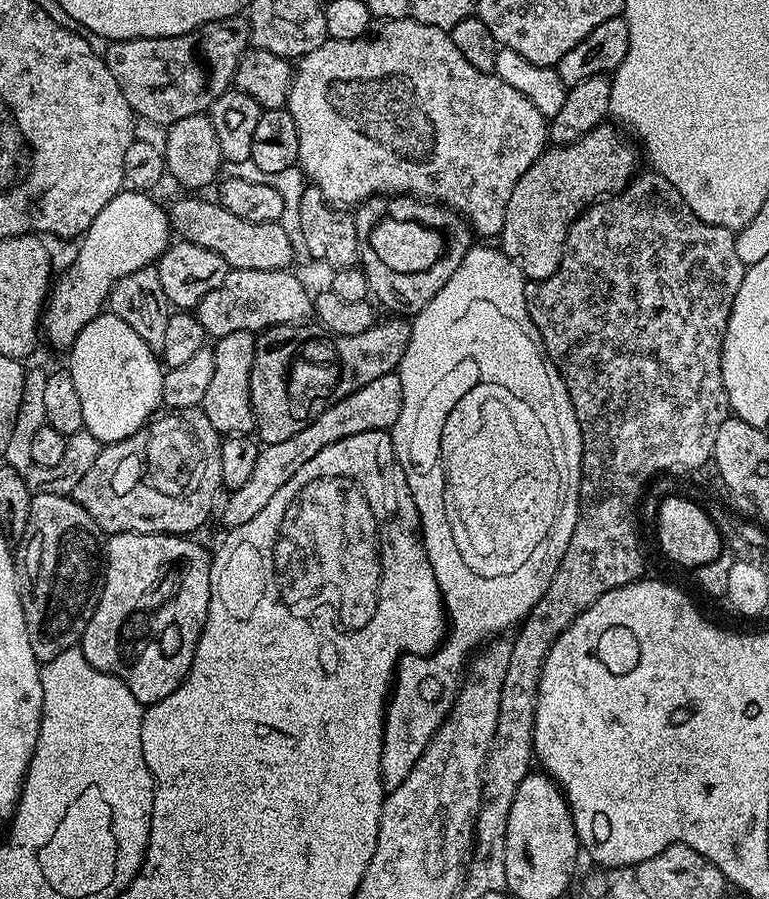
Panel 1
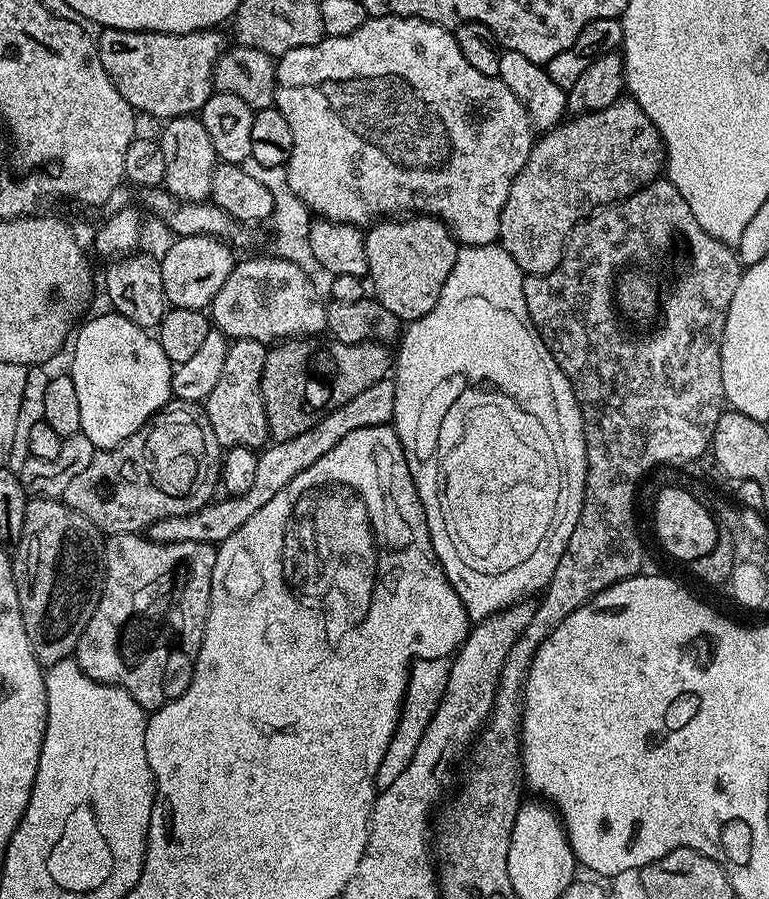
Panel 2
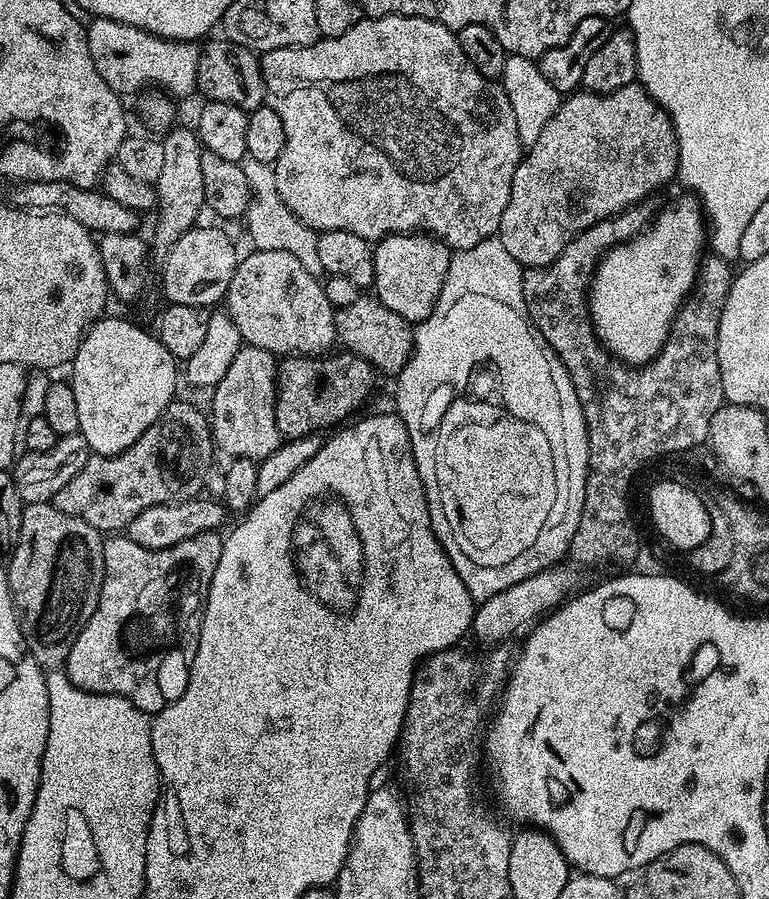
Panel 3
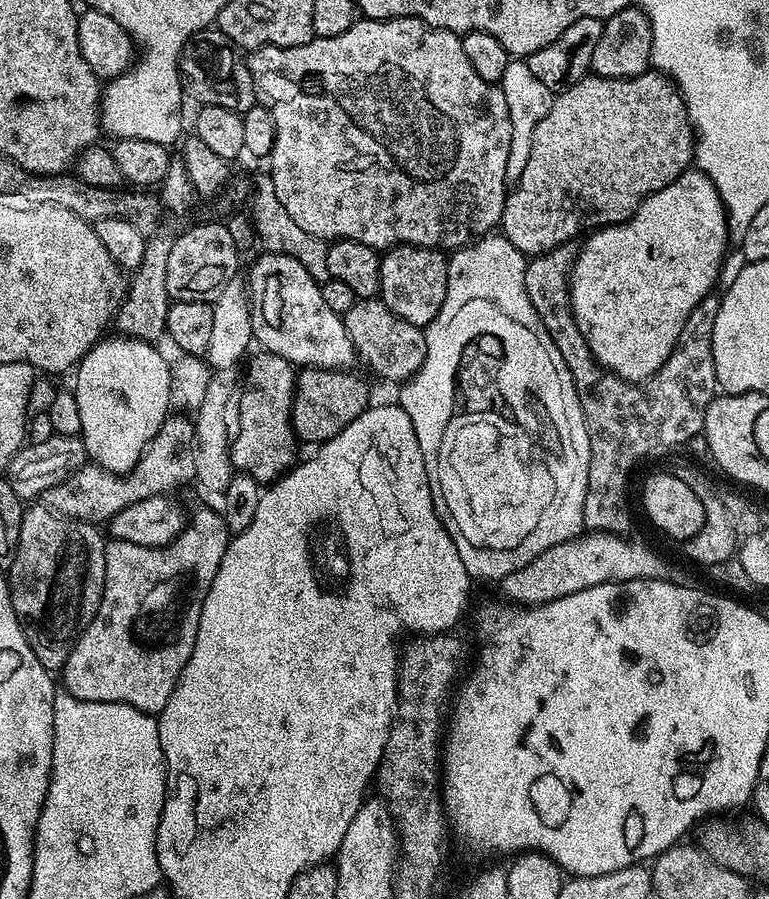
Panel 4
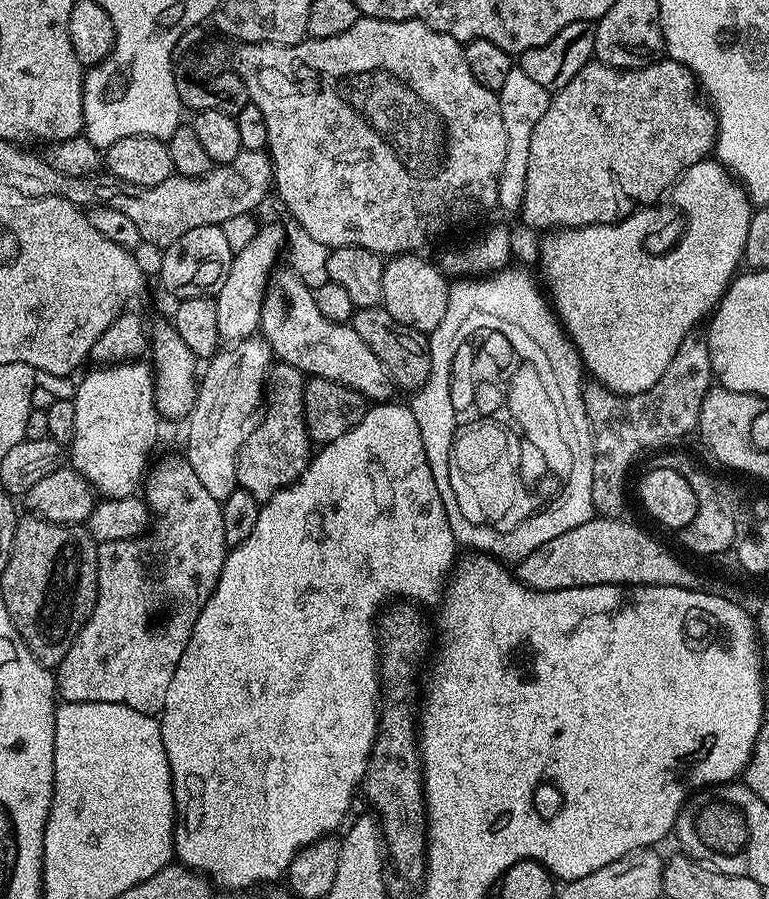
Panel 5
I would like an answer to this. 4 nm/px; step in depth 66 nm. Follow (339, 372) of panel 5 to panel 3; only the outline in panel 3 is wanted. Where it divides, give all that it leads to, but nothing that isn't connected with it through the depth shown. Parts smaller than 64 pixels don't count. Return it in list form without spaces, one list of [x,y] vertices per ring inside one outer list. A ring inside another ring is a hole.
[[[282,250],[250,251],[248,257],[241,259],[234,270],[234,278],[230,278],[228,293],[222,304],[228,316],[238,326],[241,341],[253,344],[262,350],[270,350],[277,358],[289,356],[323,356],[331,353],[337,347],[336,339],[336,309],[330,298],[326,298],[323,283],[293,254]]]

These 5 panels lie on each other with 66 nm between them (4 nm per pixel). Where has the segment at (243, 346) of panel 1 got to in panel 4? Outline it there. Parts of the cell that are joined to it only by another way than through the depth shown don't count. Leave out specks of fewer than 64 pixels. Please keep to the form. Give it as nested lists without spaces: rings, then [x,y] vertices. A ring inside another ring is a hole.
[[[257,351],[257,356],[253,355],[247,361],[248,369],[242,372],[242,384],[244,389],[239,389],[238,404],[240,400],[240,429],[235,429],[228,445],[228,459],[231,460],[233,469],[237,473],[254,478],[262,486],[267,486],[280,479],[297,463],[296,447],[298,441],[296,433],[292,430],[292,399],[296,389],[297,369],[286,358],[278,358],[278,354]]]

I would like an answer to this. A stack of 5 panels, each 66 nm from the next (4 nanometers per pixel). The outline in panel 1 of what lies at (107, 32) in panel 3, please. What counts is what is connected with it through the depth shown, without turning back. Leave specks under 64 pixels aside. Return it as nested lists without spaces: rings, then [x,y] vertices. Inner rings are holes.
[[[239,15],[206,22],[184,36],[113,40],[105,47],[108,49],[103,49],[102,55],[110,74],[114,74],[114,82],[118,82],[118,90],[122,90],[122,98],[130,102],[137,117],[140,120],[149,120],[151,124],[169,126],[180,118],[207,113],[212,103],[233,87],[236,67],[248,51],[251,38],[247,19]]]

